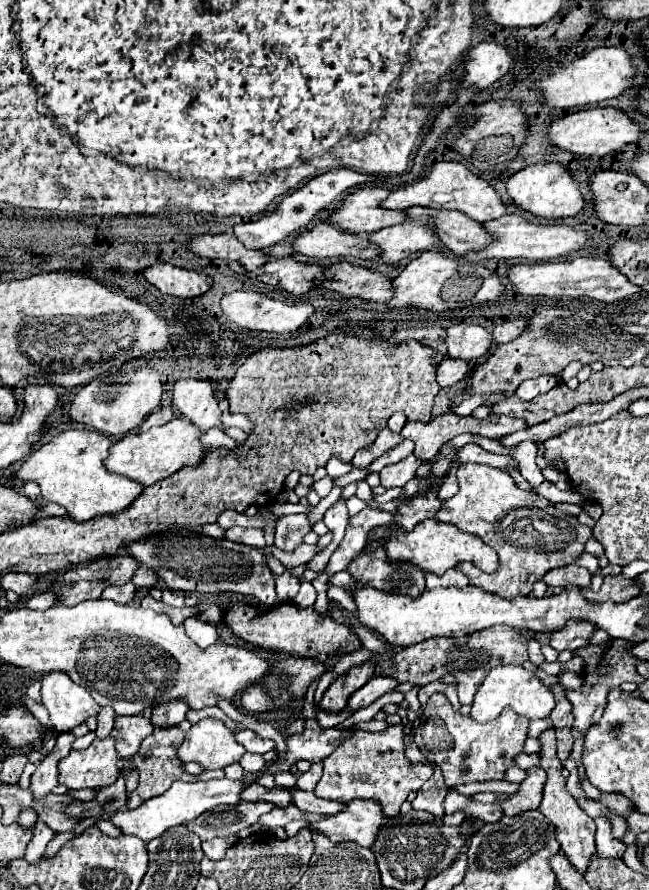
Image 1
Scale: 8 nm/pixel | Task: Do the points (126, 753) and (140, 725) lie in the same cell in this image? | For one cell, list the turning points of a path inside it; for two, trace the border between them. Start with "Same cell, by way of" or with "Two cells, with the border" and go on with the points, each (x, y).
Same cell, by way of (130, 750)

